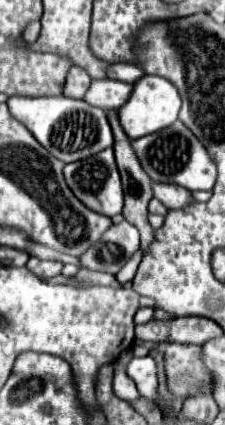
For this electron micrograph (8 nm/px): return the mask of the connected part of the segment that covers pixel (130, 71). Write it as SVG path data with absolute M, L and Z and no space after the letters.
M114 63L114 65L108 65L108 71L106 71L106 77L118 79L124 83L136 83L142 75L144 75L144 71L130 63Z

